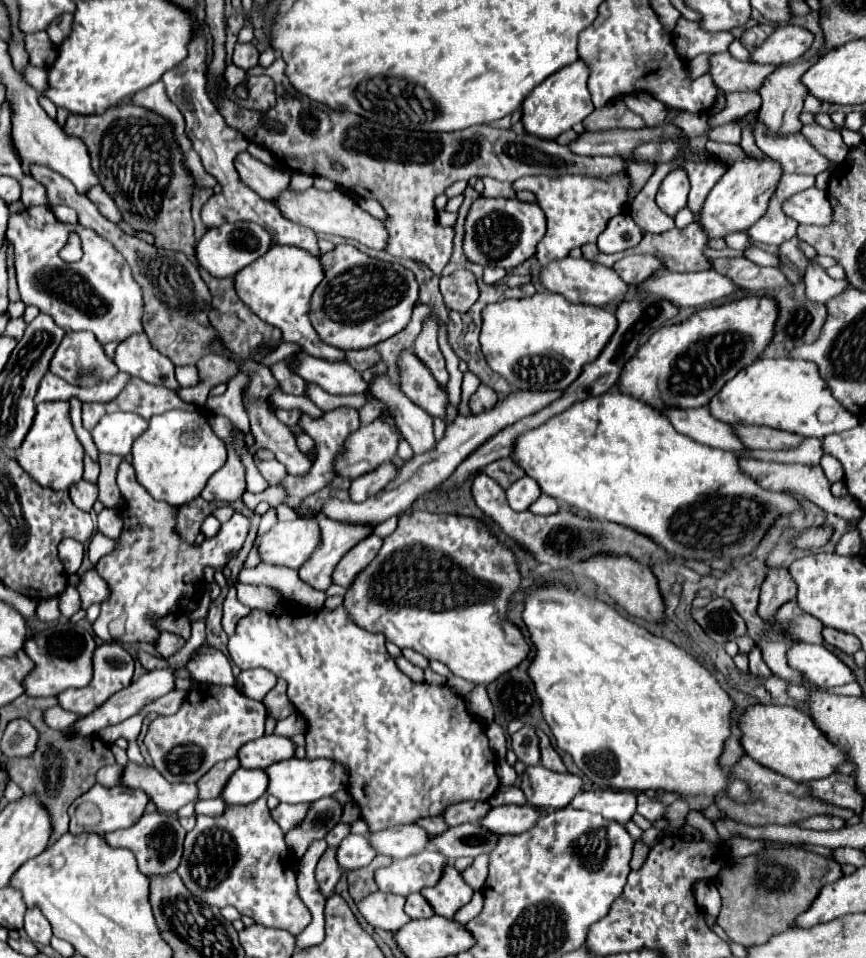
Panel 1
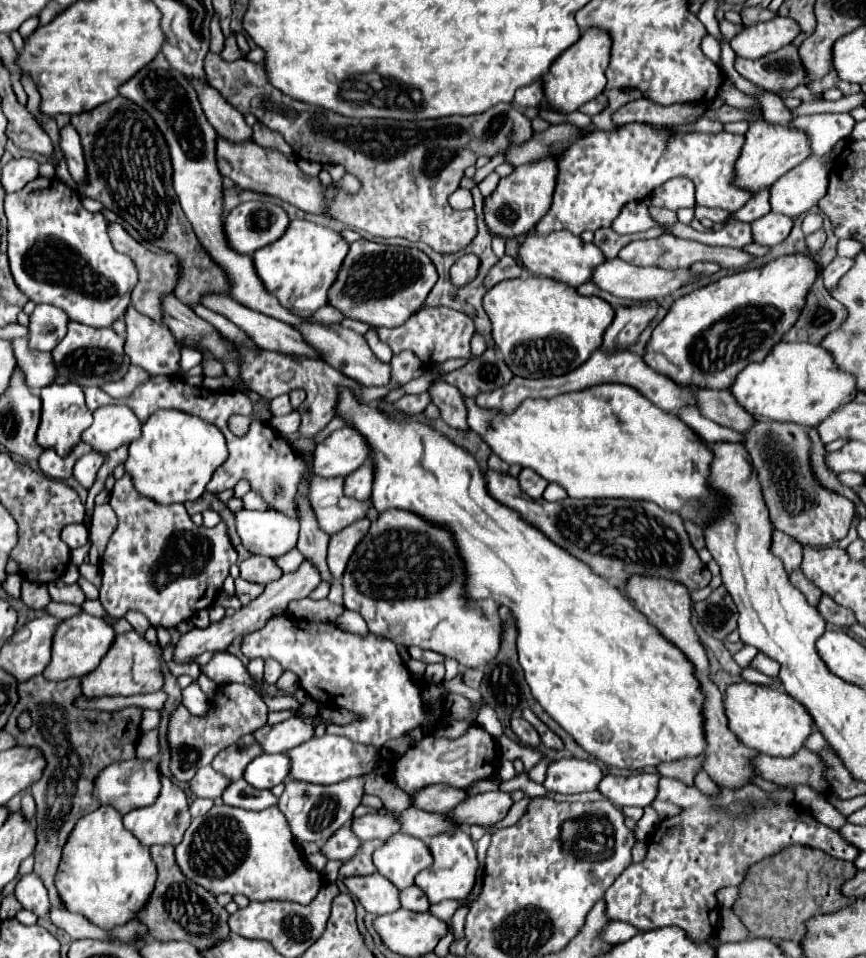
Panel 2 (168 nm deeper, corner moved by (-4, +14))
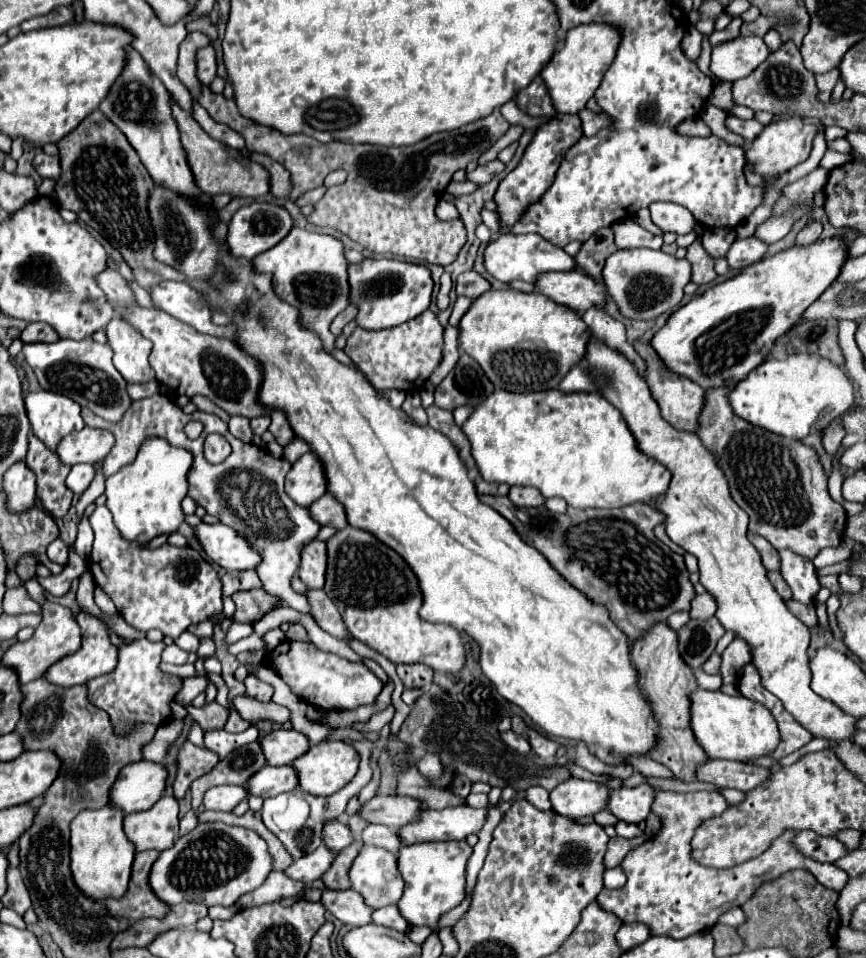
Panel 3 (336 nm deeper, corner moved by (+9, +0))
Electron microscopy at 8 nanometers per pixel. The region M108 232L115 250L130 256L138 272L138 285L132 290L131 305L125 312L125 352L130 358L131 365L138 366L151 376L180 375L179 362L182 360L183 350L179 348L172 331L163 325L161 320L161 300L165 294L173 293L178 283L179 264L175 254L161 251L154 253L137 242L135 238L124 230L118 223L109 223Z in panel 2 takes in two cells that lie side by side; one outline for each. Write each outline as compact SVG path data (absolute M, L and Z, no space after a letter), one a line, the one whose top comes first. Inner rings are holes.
M109 223L108 232L115 250L130 256L138 272L138 285L132 290L131 306L134 306L135 310L138 310L141 314L162 323L161 300L165 297L165 294L173 293L174 288L177 286L179 275L178 258L175 257L175 254L164 251L154 253L148 250L145 246L140 244L140 242L137 242L135 238L132 238L132 236L124 230L124 227L118 223Z
M129 306L125 312L125 352L130 358L131 365L138 366L151 376L166 375L177 376L180 375L179 362L182 360L183 350L179 348L176 338L172 335L172 331L169 330L163 323L154 321L138 310L135 310L134 306Z

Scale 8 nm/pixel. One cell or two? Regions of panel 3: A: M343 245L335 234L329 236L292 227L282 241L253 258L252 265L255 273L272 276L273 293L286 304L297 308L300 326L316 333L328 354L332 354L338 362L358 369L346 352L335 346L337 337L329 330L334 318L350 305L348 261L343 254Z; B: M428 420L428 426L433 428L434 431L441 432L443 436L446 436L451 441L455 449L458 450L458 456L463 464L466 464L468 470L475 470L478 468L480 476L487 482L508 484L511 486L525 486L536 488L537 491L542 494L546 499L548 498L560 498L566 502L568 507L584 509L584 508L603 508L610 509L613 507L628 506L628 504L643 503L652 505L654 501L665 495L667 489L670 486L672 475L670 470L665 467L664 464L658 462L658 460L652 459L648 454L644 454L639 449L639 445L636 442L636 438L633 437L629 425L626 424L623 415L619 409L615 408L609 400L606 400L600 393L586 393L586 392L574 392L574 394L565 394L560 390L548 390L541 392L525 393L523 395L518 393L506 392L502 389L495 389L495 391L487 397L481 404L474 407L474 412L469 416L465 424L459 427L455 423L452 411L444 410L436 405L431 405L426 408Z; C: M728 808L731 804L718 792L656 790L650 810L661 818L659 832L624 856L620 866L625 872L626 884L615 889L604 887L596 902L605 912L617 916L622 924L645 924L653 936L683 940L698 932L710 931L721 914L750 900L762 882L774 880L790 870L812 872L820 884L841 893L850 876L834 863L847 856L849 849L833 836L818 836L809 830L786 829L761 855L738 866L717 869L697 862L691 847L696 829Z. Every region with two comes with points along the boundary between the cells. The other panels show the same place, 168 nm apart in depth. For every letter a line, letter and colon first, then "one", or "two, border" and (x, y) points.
A: one
B: two, border (462, 427), (461, 429), (469, 442), (471, 457), (478, 467)
C: two, border (798, 831), (794, 835), (792, 842), (799, 851), (815, 860), (833, 863)

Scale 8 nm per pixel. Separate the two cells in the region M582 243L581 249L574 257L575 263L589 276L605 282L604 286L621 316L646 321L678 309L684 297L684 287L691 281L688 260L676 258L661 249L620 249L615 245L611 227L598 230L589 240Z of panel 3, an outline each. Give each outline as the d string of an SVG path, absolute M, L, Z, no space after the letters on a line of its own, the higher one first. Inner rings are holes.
M612 228L598 230L589 240L582 243L581 249L574 257L575 263L589 276L601 280L605 261L611 254L620 250L615 245Z
M620 249L605 261L602 280L621 316L646 321L678 309L684 297L684 287L691 281L690 270L688 260L676 258L661 249Z

